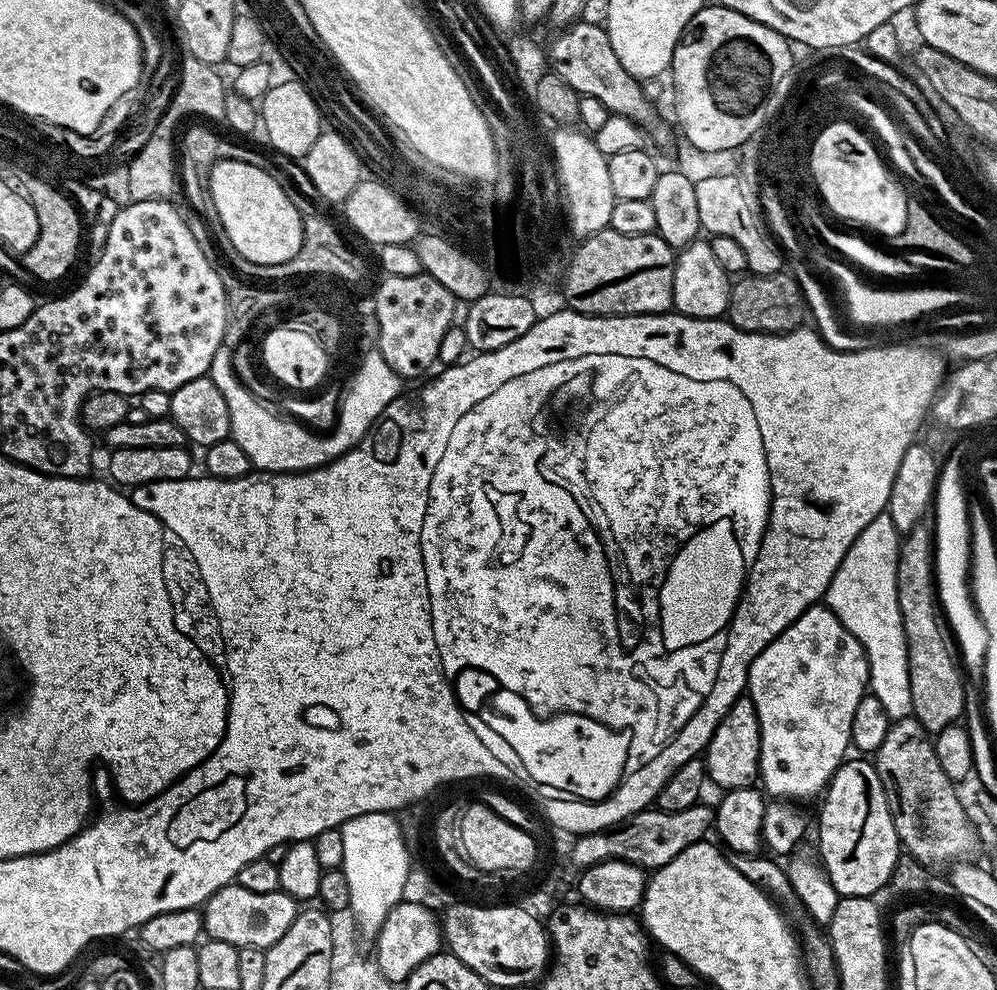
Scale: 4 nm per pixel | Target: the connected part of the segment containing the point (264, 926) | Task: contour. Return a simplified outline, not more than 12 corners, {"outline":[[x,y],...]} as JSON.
{"outline":[[235,882],[202,905],[213,940],[267,950],[297,901]]}

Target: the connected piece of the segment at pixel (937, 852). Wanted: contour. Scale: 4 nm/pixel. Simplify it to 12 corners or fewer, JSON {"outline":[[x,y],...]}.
{"outline":[[910,715],[874,753],[894,830],[929,866],[980,836]]}

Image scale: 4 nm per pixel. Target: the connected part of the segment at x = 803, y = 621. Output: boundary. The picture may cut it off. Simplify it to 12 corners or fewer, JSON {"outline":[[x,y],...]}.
{"outline":[[826,606],[756,655],[769,797],[819,797],[849,755],[868,656]]}

